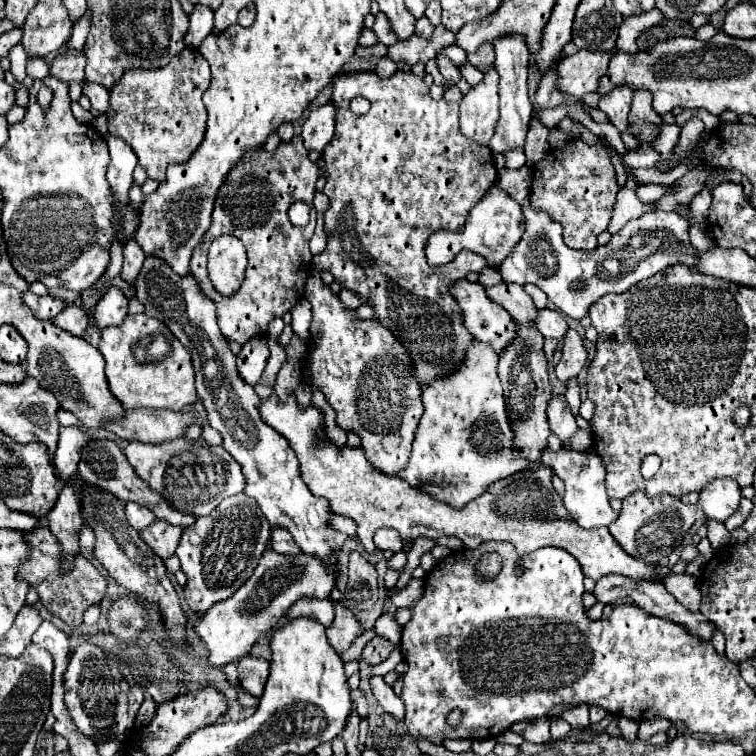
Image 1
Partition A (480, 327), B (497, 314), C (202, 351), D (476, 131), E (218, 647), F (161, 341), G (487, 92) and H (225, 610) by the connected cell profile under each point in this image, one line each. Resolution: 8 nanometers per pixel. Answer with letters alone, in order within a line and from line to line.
A B
C
D G
E H
F

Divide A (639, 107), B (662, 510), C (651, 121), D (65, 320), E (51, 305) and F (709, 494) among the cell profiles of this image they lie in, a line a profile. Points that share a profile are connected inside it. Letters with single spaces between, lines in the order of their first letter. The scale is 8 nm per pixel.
A C
B
D
E
F

